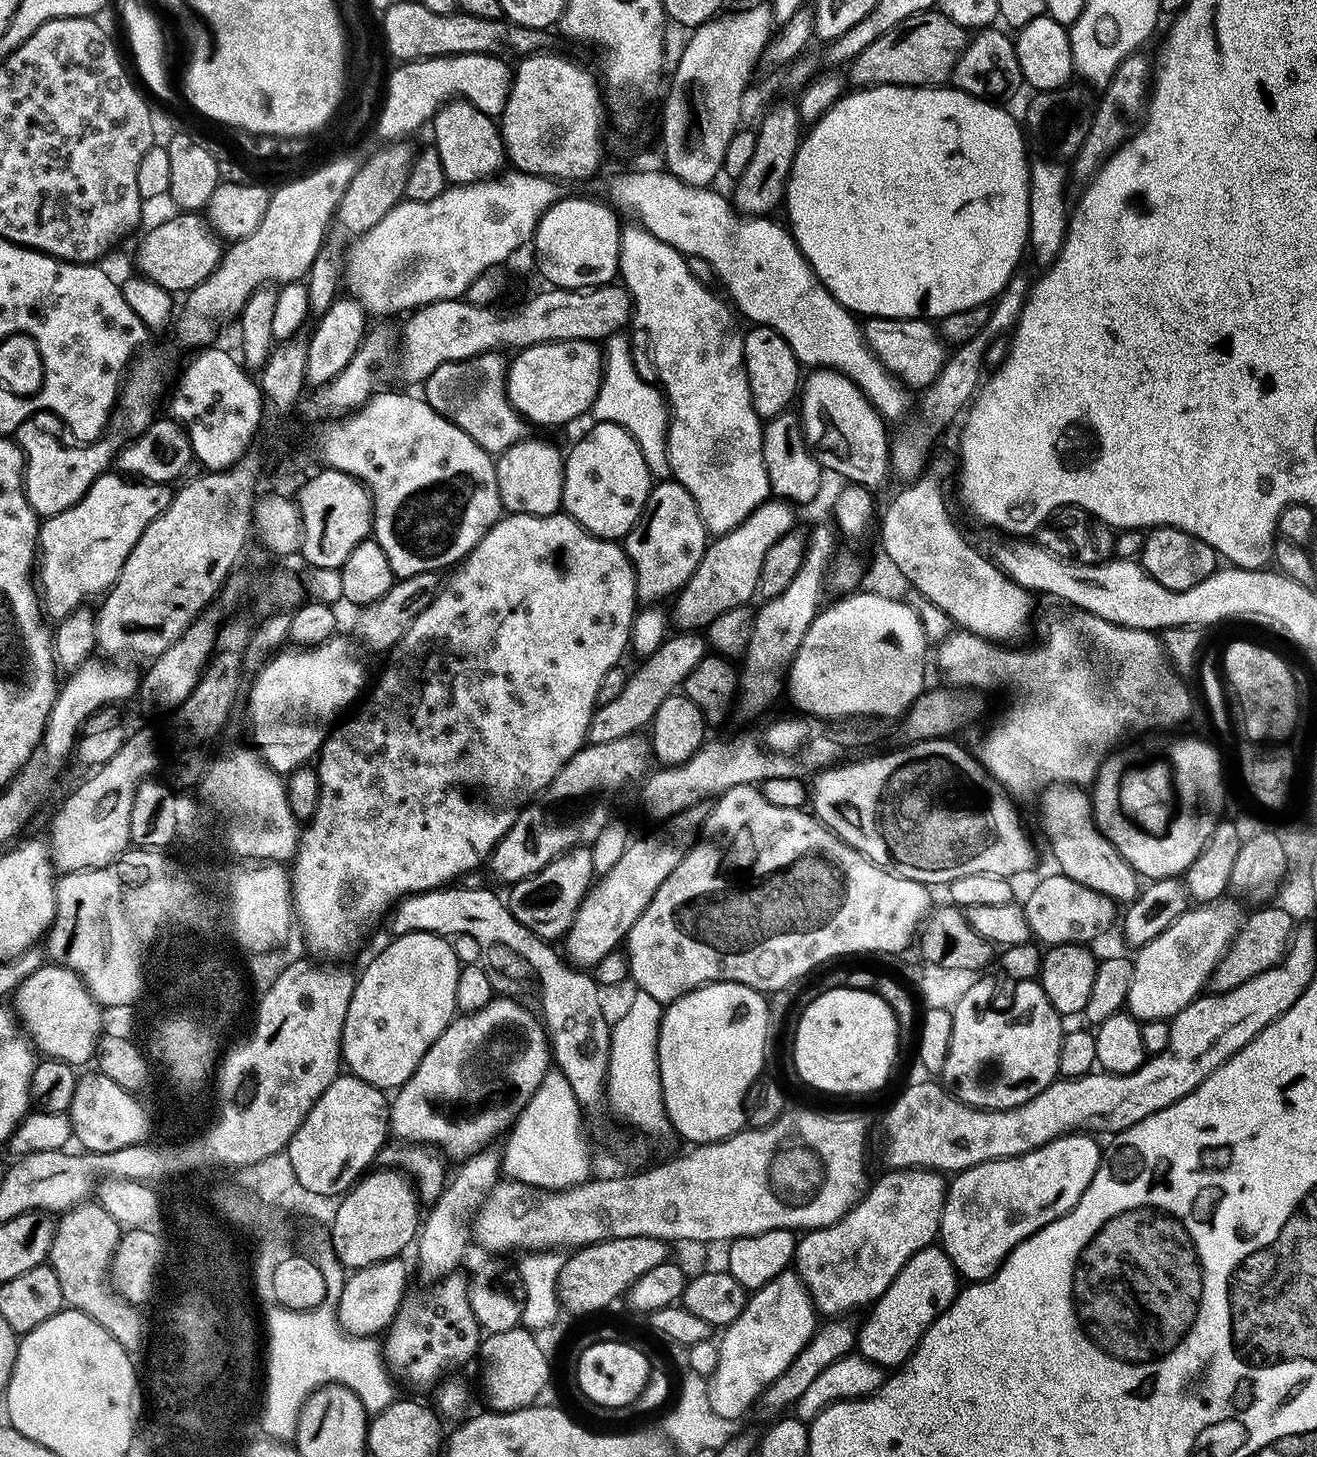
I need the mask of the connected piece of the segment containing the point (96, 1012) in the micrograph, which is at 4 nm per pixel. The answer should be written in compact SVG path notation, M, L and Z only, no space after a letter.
M44 962L30 978L23 980L14 993L15 1015L37 1053L71 1066L84 1064L96 1054L100 1029L101 1005L80 981L78 973L55 962Z

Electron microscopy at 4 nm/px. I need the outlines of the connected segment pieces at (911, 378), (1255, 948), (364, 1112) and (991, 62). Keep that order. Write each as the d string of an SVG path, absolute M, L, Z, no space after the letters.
M873 316L862 324L864 340L882 366L909 390L924 390L938 378L946 359L945 341L937 325L924 318Z
M1270 906L1261 907L1264 908L1261 912L1252 912L1249 916L1247 913L1246 919L1240 925L1240 933L1232 939L1232 945L1226 950L1226 954L1220 959L1218 966L1214 966L1214 970L1210 974L1206 985L1209 993L1234 990L1238 986L1242 986L1242 982L1250 982L1250 978L1254 978L1279 964L1281 958L1288 952L1288 943L1292 940L1294 931L1294 921L1290 914L1286 914L1285 910L1279 906L1266 907Z
M340 1074L330 1082L330 1086L326 1086L326 1090L314 1102L314 1106L308 1111L296 1133L292 1135L286 1153L302 1186L306 1186L307 1190L312 1190L314 1194L334 1197L348 1192L369 1171L368 1163L376 1155L376 1159L381 1155L382 1149L385 1147L384 1139L389 1139L389 1136L389 1097L381 1089L367 1084L365 1080L357 1080L351 1074Z
M996 26L981 28L969 39L960 57L957 58L950 79L951 87L975 96L979 100L989 100L992 104L1003 105L1019 88L1025 87L1022 66L1018 66L1016 41L1007 31L999 32Z

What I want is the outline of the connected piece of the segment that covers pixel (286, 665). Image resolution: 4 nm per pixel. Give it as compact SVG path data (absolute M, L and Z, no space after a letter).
M337 634L321 644L280 650L255 673L256 681L248 692L251 743L261 759L279 774L305 767L311 761L308 759L319 753L343 712L361 699L365 691L364 664L356 653L357 645L349 640Z

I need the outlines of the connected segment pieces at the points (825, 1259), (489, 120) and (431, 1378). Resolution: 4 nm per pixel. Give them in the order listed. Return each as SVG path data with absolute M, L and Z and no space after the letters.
M898 1168L885 1173L837 1224L805 1231L797 1239L794 1271L808 1287L821 1317L840 1318L855 1308L874 1305L908 1259L937 1239L945 1177L931 1168Z
M457 98L441 105L439 111L433 116L430 128L434 130L433 147L442 159L442 168L446 172L449 183L453 185L473 184L479 180L489 179L497 175L501 171L500 166L506 162L503 135L499 125L493 117L482 114L468 100Z
M460 1270L449 1272L447 1276L441 1276L425 1290L421 1296L405 1299L396 1311L396 1316L388 1325L382 1336L383 1360L388 1372L397 1381L405 1380L412 1388L428 1388L439 1385L455 1368L468 1364L477 1359L482 1339L482 1329L478 1318L472 1309L472 1303L468 1297L470 1287L469 1277L464 1277Z

